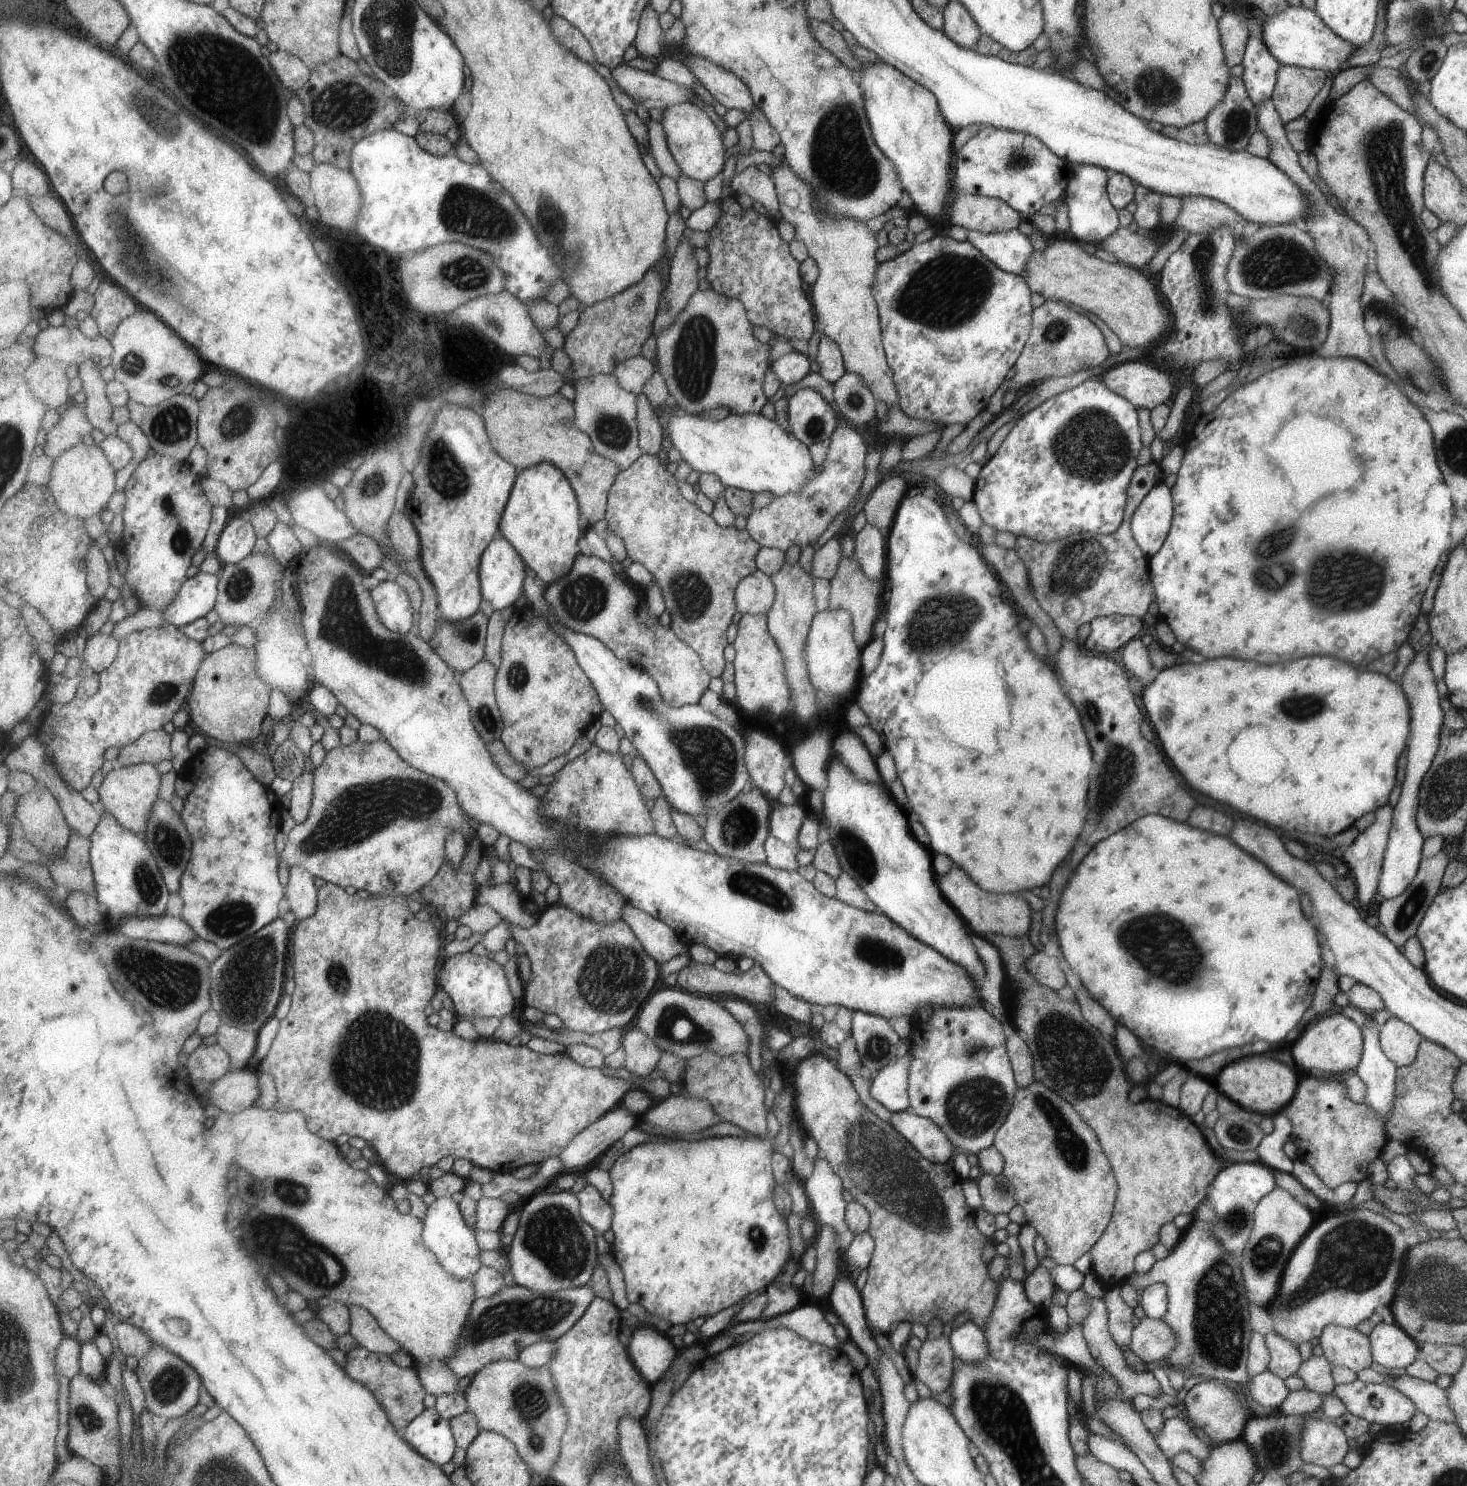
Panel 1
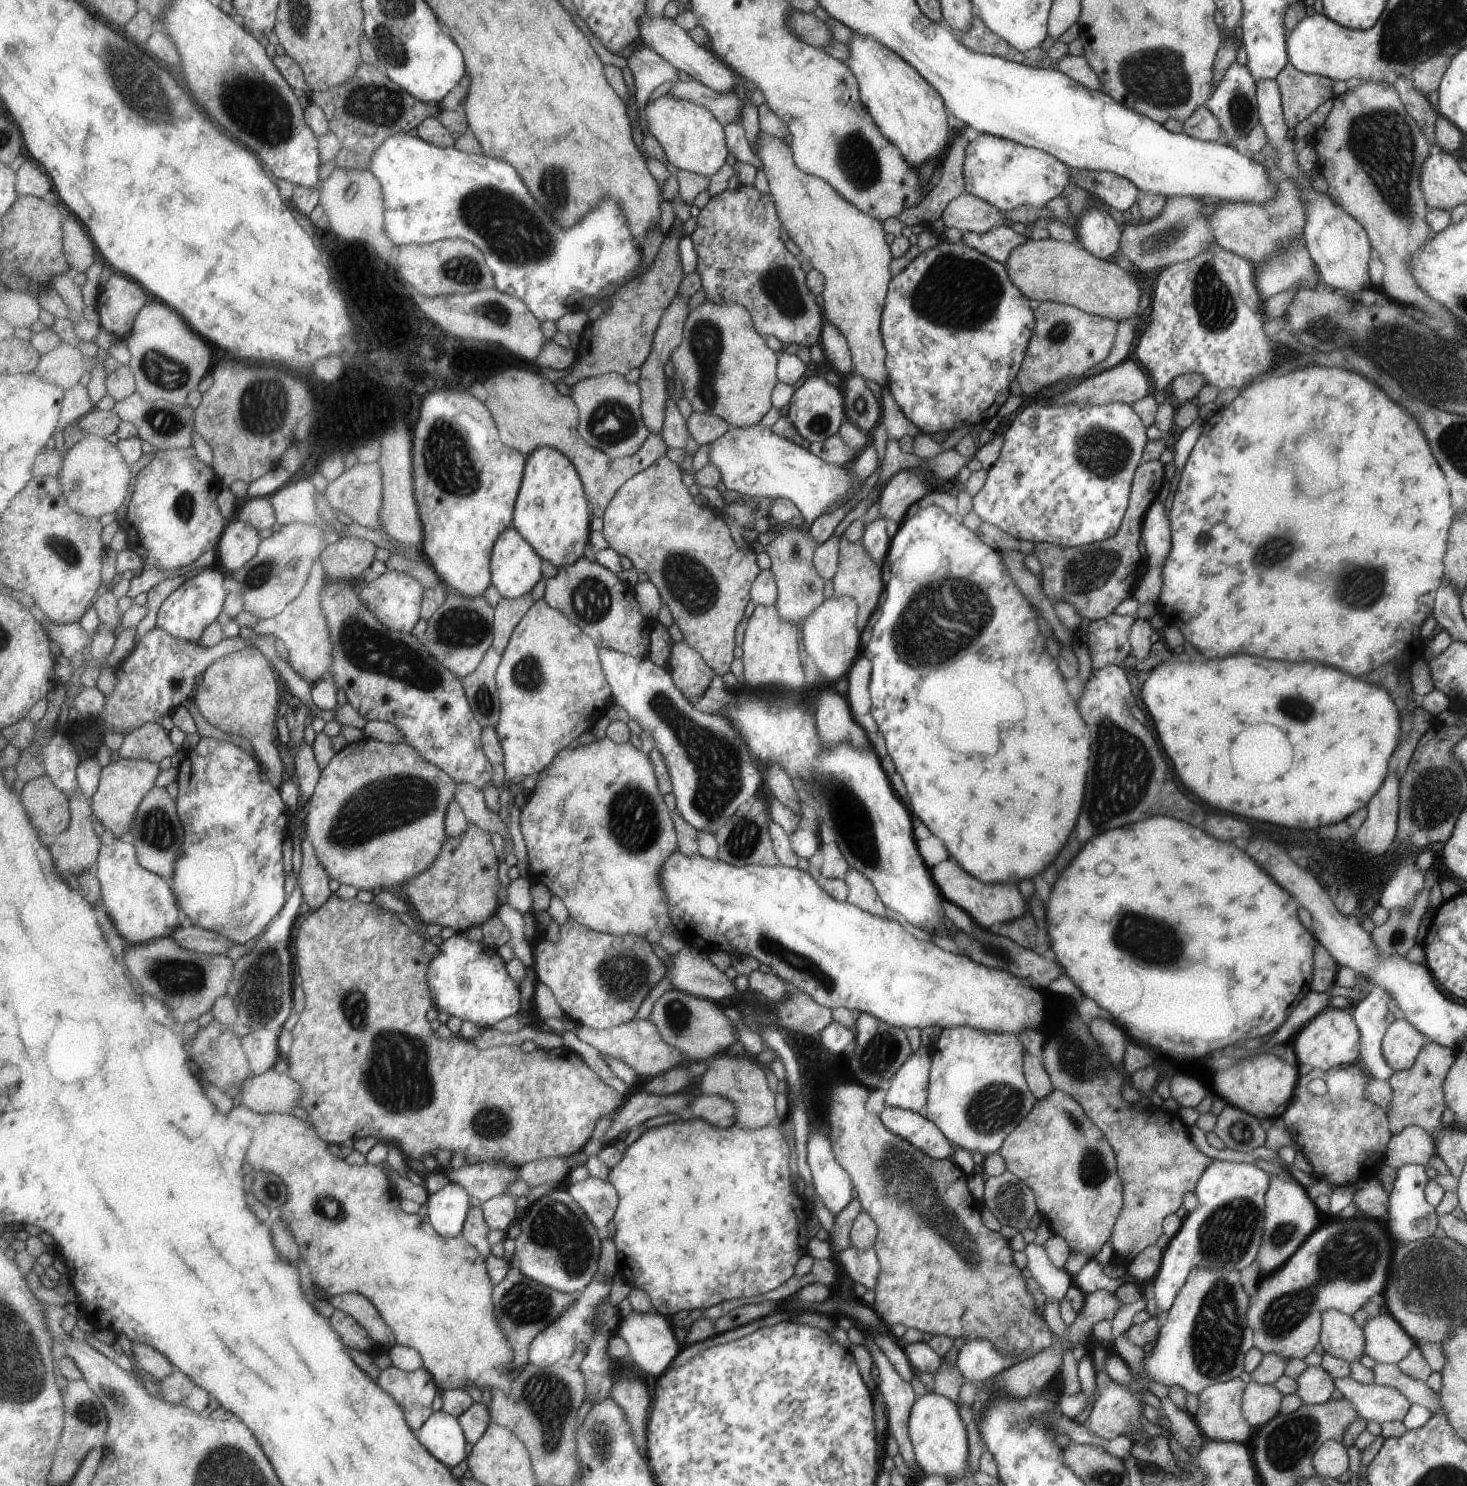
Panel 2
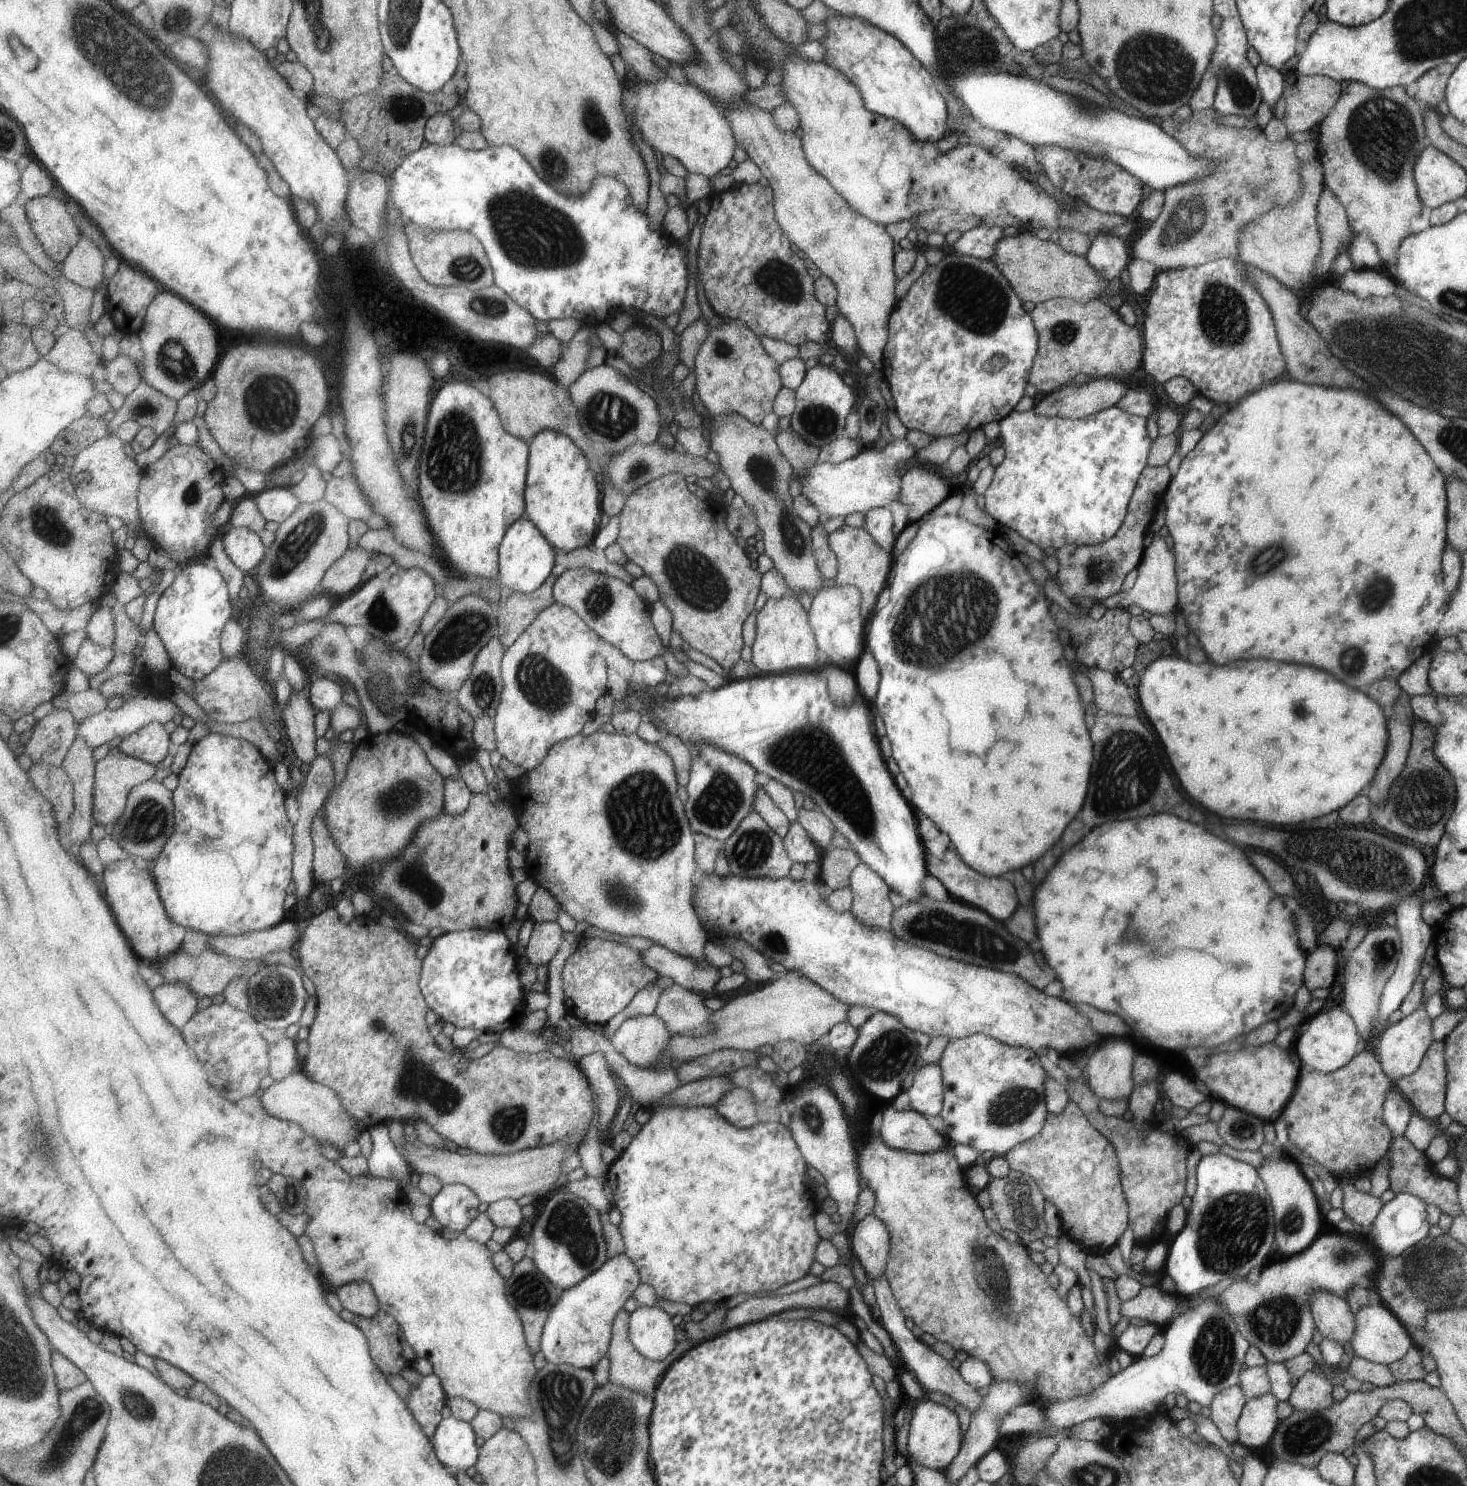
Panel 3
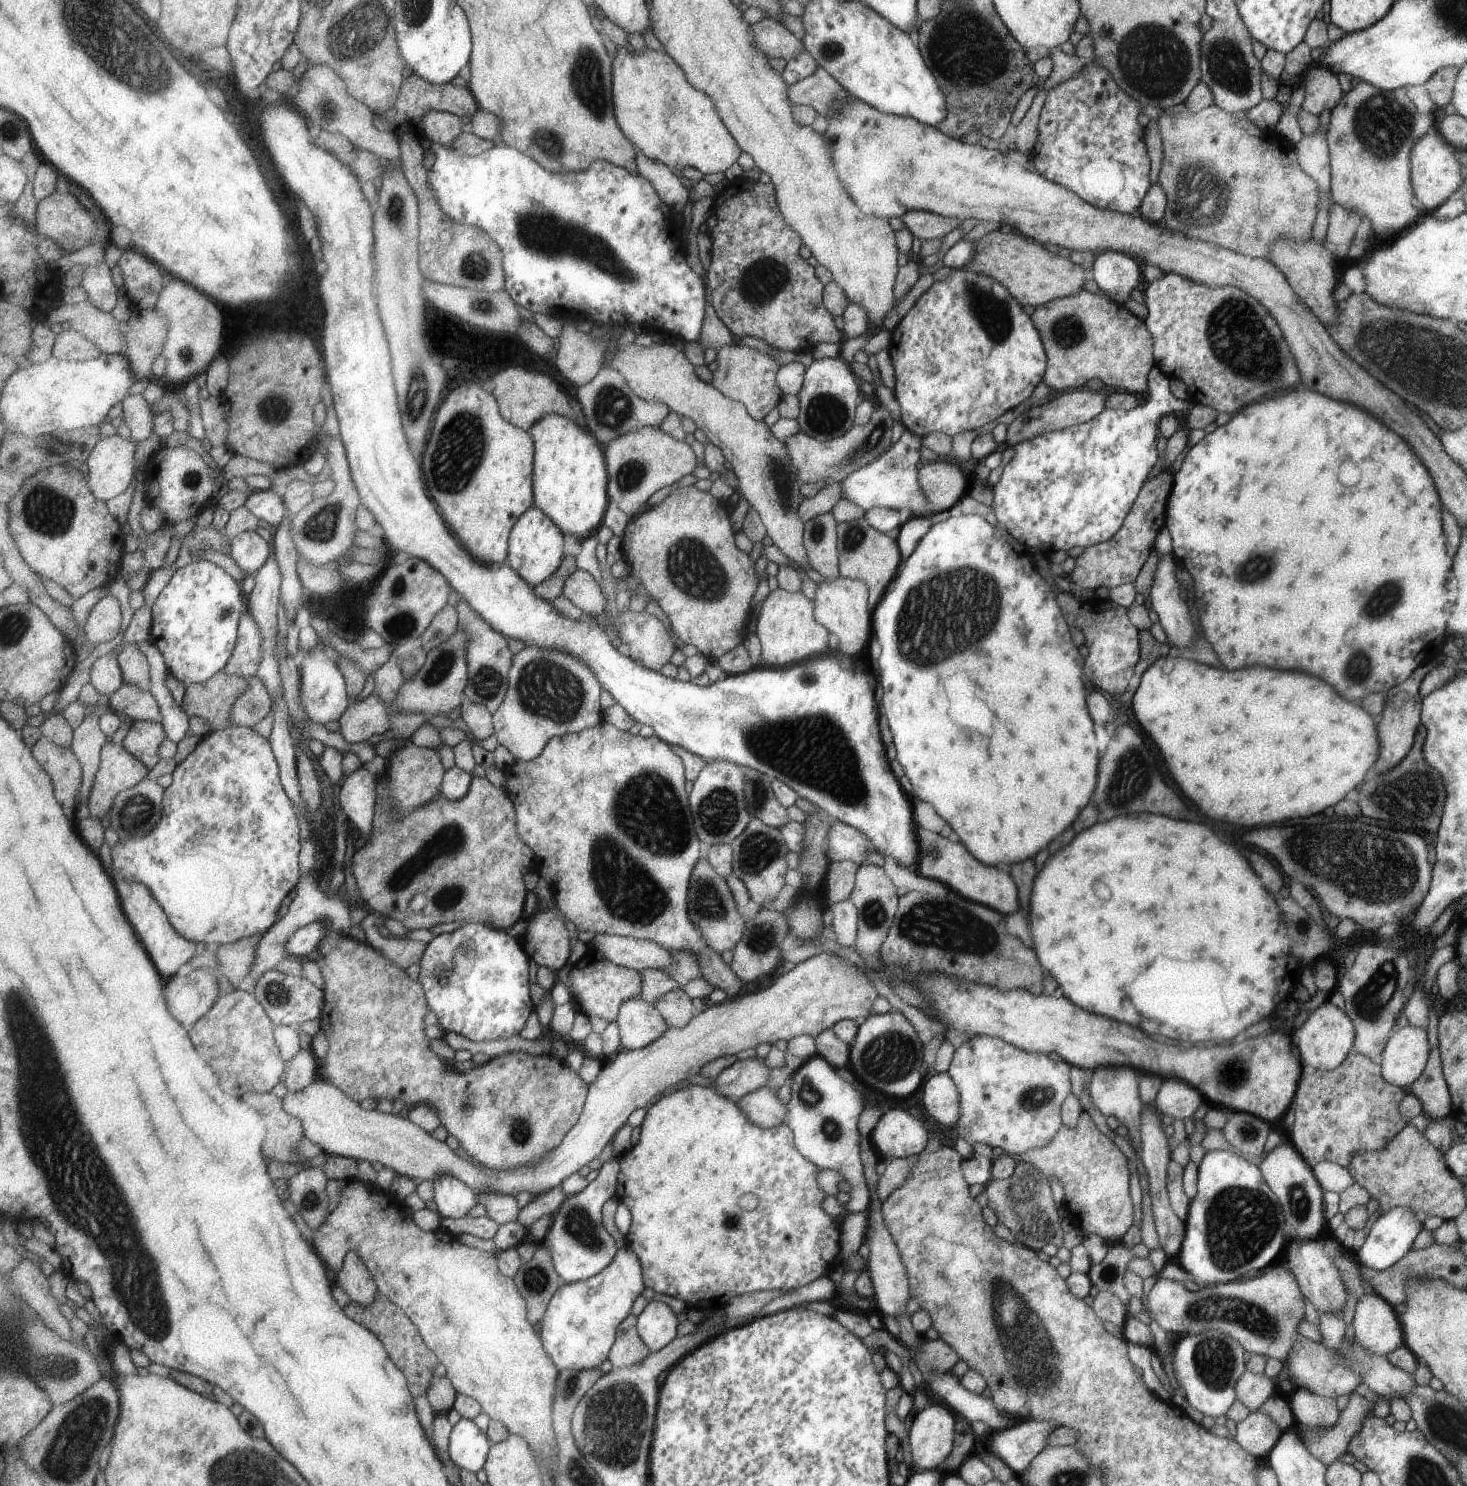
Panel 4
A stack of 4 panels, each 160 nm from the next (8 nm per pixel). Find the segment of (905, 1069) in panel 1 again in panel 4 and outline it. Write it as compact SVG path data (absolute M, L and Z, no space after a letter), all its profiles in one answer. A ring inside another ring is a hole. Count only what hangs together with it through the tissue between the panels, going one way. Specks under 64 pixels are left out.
M946 1073L927 1076L921 1086L921 1104L933 1120L942 1125L955 1125L959 1116L957 1089Z

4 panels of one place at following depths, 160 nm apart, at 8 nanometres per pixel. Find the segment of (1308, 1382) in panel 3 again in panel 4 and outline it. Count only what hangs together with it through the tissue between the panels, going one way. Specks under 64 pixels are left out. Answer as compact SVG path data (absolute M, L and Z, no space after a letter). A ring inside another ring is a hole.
M1293 1387L1291 1393L1288 1405L1297 1423L1311 1428L1331 1428L1337 1422L1340 1411L1337 1410L1335 1399L1317 1396L1307 1388Z

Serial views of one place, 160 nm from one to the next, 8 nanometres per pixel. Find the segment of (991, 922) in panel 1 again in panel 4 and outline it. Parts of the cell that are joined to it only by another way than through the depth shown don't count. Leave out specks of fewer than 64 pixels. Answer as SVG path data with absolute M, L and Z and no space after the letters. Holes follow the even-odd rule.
M919 827L917 838L920 843L920 858L914 866L914 870L918 871L925 878L933 878L939 880L948 891L959 895L970 902L980 903L983 906L999 911L1001 915L1009 915L1016 913L1017 908L1017 890L1016 884L1013 884L1007 872L999 872L993 866L985 866L981 862L977 862L959 842L949 842L947 838L941 838L929 830Z

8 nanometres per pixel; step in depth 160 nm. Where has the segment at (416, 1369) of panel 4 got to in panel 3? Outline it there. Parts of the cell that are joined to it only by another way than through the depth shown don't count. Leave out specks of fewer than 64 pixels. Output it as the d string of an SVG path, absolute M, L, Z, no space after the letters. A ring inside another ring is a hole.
M343 1309L341 1318L355 1324L363 1330L371 1348L371 1356L380 1370L387 1374L399 1374L410 1368L418 1358L415 1350L411 1348L403 1328L399 1326L393 1316L380 1310L377 1316L365 1318Z

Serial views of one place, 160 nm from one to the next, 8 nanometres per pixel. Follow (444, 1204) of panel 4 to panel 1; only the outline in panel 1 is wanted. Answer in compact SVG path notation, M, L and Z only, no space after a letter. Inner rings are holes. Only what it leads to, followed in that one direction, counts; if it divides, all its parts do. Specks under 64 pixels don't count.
M451 1197L435 1198L428 1207L424 1218L424 1241L454 1277L464 1279L473 1277L484 1265L479 1258L481 1247L476 1232L466 1222L460 1204Z

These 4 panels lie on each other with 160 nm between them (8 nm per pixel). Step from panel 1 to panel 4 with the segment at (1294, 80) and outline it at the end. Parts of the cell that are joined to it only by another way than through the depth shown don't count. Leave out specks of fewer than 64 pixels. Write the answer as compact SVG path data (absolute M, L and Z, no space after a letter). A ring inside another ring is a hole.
M1311 62L1304 81L1303 102L1299 110L1319 116L1323 110L1331 110L1341 99L1337 76L1323 66Z

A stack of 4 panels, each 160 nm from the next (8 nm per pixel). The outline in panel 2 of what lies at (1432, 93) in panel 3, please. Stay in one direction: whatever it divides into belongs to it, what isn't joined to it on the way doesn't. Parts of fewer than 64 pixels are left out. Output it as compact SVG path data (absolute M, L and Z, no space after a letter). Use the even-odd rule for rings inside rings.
M1435 55L1431 58L1425 59L1415 69L1412 70L1409 77L1413 86L1423 94L1428 96L1429 92L1437 90L1440 78L1445 72L1450 58L1445 55Z

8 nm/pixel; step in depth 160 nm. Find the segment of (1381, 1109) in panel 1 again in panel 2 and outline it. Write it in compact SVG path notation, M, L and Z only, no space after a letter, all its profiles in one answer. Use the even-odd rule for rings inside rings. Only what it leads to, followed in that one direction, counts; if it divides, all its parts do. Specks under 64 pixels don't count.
M1373 987L1365 998L1352 1005L1353 1018L1360 1027L1358 1064L1369 1078L1378 1081L1387 1081L1393 1072L1382 1055L1382 1036L1387 1028L1387 1001L1391 998L1384 988Z

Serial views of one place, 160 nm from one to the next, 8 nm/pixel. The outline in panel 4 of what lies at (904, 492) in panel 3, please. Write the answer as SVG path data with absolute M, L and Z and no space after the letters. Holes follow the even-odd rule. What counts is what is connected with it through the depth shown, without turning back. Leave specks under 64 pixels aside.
M930 461L917 470L917 484L919 484L921 494L924 494L927 504L931 503L932 513L951 508L967 492L966 485L968 483L969 481L964 479L957 464Z

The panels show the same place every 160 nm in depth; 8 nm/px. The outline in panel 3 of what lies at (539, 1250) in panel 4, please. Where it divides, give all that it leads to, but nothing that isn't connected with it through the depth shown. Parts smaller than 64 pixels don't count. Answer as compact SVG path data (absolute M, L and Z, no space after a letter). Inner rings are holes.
M529 1255L523 1257L522 1260L516 1264L513 1275L507 1279L507 1294L509 1302L512 1303L513 1308L517 1310L519 1318L522 1320L524 1332L528 1340L531 1352L535 1354L541 1351L541 1336L549 1316L553 1312L553 1308L563 1296L563 1290L557 1287L537 1266L535 1260Z

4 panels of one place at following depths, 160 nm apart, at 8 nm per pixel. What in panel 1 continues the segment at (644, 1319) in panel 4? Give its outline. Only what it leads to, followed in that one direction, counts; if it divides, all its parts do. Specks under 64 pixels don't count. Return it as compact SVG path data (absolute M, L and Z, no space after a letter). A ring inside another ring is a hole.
M649 1325L636 1329L627 1347L634 1365L652 1386L664 1378L680 1352L670 1337Z

